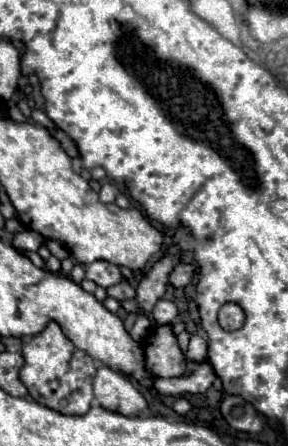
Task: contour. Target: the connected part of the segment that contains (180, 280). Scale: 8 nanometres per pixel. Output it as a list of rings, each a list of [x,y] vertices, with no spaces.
[[[179,263],[173,273],[169,275],[169,283],[173,287],[185,287],[193,281],[193,275],[195,275],[195,267],[189,265],[189,263]]]

